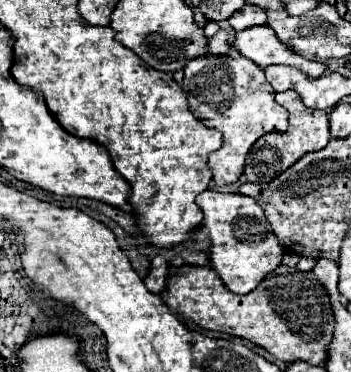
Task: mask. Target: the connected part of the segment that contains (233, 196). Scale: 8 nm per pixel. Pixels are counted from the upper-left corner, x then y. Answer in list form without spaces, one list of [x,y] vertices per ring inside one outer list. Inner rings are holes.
[[[217,191],[202,192],[196,198],[196,203],[204,213],[203,229],[211,235],[211,251],[209,251],[209,257],[211,257],[211,265],[213,269],[219,273],[223,285],[231,291],[231,293],[237,293],[237,295],[247,295],[249,291],[253,291],[269,273],[273,273],[279,265],[281,265],[281,259],[283,259],[283,253],[285,247],[279,243],[279,239],[275,237],[265,213],[263,213],[263,207],[247,197],[247,195],[241,195],[241,193],[217,193]]]

